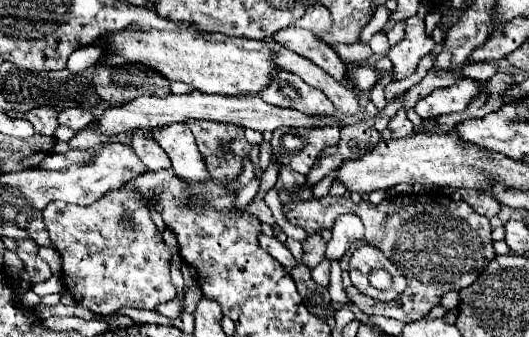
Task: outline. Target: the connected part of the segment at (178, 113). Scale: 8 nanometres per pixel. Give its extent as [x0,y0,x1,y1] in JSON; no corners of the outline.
[69,93,341,151]

